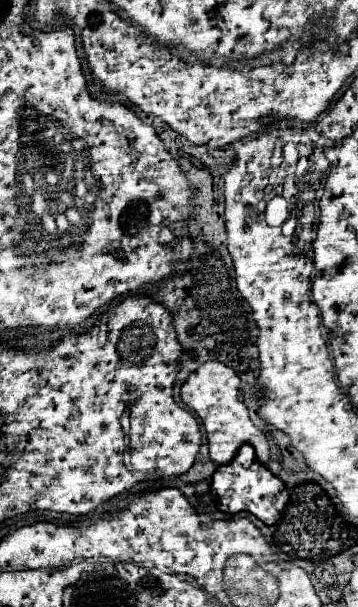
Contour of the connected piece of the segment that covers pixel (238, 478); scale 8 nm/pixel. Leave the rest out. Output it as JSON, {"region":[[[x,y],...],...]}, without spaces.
{"region":[[[242,444],[232,462],[218,466],[218,470],[212,476],[210,492],[214,494],[218,506],[226,514],[236,514],[236,512],[252,512],[256,518],[260,518],[264,524],[274,524],[284,506],[288,504],[288,490],[280,478],[276,478],[262,462],[258,462],[254,450],[250,444]]]}

